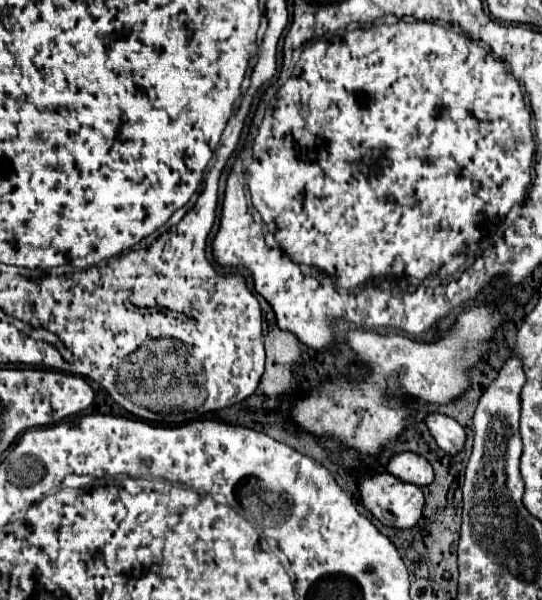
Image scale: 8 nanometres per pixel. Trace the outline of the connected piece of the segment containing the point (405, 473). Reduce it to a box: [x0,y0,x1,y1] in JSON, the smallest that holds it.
[387,452,433,486]

